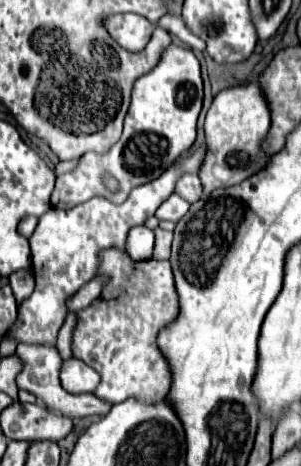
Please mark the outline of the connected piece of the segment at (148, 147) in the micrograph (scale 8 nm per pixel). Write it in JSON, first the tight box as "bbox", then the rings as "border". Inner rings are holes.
{"bbox":[55,45,203,209],"border":[[[169,45],[165,49],[167,53],[163,53],[161,61],[157,63],[155,69],[151,69],[149,73],[145,73],[143,77],[139,77],[133,85],[133,93],[131,93],[131,107],[127,111],[125,117],[125,127],[123,127],[123,135],[121,141],[115,143],[111,147],[111,151],[107,155],[95,155],[95,153],[85,153],[81,155],[77,167],[69,173],[63,173],[61,177],[57,177],[55,181],[55,193],[57,193],[57,201],[55,207],[59,209],[71,209],[79,203],[89,201],[91,197],[107,197],[115,203],[123,203],[127,199],[127,195],[131,193],[133,187],[139,187],[143,183],[149,183],[153,179],[157,179],[181,153],[185,153],[193,141],[195,141],[195,127],[197,127],[197,117],[201,111],[201,103],[203,103],[203,83],[201,83],[201,65],[197,61],[197,57],[193,55],[191,49],[187,47],[177,47],[177,45]],[[103,173],[111,173],[119,183],[121,183],[121,191],[119,193],[109,193],[103,183],[101,183],[101,175]]]}

